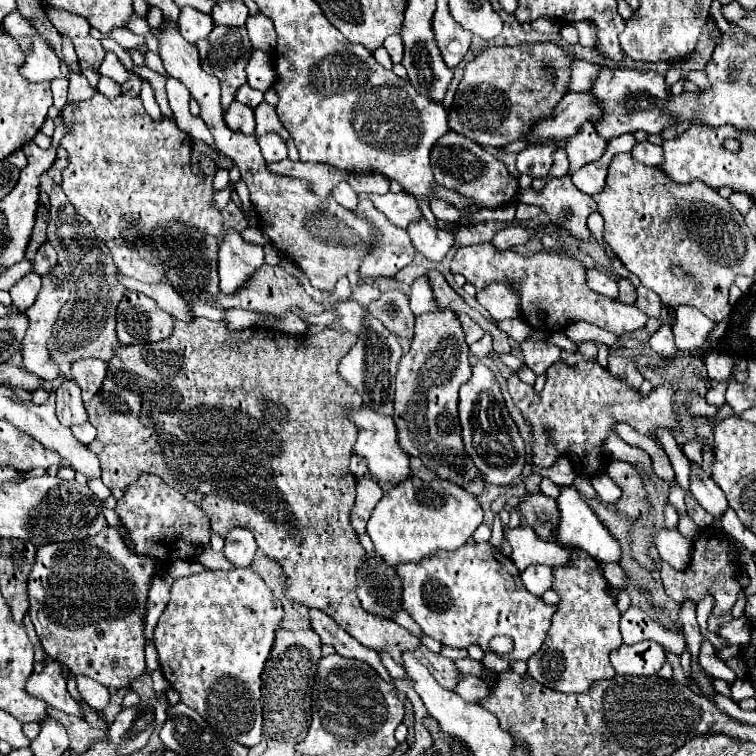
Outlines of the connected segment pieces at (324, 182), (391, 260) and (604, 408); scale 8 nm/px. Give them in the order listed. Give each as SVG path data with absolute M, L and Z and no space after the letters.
M283 159L279 163L269 163L267 167L271 167L271 171L275 171L277 175L307 179L311 187L315 187L315 193L319 195L329 195L335 189L335 185L347 179L345 171L327 163L301 163L301 161L293 163L289 159Z
M367 197L359 199L355 211L363 215L367 221L371 221L379 231L373 251L361 263L359 269L361 283L377 281L381 277L395 277L405 265L411 263L415 253L407 231L389 223L389 219L385 219L383 213L375 211L373 203Z
M557 361L547 369L547 383L541 393L533 385L523 383L517 373L507 379L509 395L521 411L523 419L531 425L533 443L531 459L537 467L549 469L561 457L575 465L575 471L585 477L595 477L605 467L603 445L609 435L615 433L615 423L629 423L635 431L647 437L657 437L657 429L679 429L673 383L655 387L649 395L641 395L639 389L625 383L625 379L603 369L597 361L579 361L573 367Z

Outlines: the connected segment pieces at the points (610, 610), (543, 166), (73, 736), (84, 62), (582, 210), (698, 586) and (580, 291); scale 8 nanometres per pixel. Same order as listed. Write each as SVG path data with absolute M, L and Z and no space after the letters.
M565 547L565 551L569 551L571 563L553 567L553 583L549 587L551 591L557 591L561 601L557 603L541 649L527 661L527 673L555 691L583 693L593 681L611 679L615 675L609 653L621 645L621 611L615 605L601 563L579 547Z
M535 145L517 155L517 169L533 179L545 179L553 165L551 153L555 147L551 145Z
M49 707L47 713L49 713L53 719L57 719L57 721L67 729L69 741L71 741L71 749L73 749L77 755L81 755L95 739L103 737L103 733L101 733L99 729L89 727L89 725L83 723L83 719L79 719L79 717L65 715L65 713L61 713L61 711L55 711L53 707Z
M75 37L75 51L77 51L77 57L79 57L79 65L81 69L85 67L99 67L103 57L105 57L105 51L101 47L101 43L93 37Z
M569 175L549 179L541 193L535 193L531 187L523 189L519 193L519 201L543 207L543 211L549 215L549 219L555 227L565 229L567 233L571 233L579 239L589 237L587 217L597 207L589 195L581 193L571 183Z
M701 531L701 535L693 541L693 553L691 553L689 567L685 571L673 571L671 565L663 563L661 565L661 579L663 579L667 595L671 599L675 599L677 603L683 603L687 599L699 601L705 593L713 593L713 597L715 597L713 615L725 615L727 611L731 611L731 607L737 599L737 591L739 591L739 583L735 583L737 569L739 569L737 553L733 551L733 545L726 539L725 535L715 533L711 539L709 533Z
M479 243L469 247L459 247L453 261L451 273L461 273L467 283L475 285L475 289L485 289L491 283L511 283L513 291L519 297L519 313L535 331L543 331L547 335L561 331L563 327L575 321L587 321L605 331L615 333L617 337L629 335L637 329L643 329L647 323L647 315L643 315L635 305L621 303L617 299L599 295L587 285L587 267L565 253L557 251L539 251L533 255L519 255L511 249L499 251L493 243Z

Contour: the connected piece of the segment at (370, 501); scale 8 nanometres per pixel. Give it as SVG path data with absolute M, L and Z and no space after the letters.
M367 477L357 479L357 499L351 513L351 525L359 535L365 533L367 519L381 497L383 497L383 491L375 479L367 479Z

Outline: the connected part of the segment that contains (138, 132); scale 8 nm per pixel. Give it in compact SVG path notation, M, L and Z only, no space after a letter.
M95 95L87 101L67 103L61 111L61 121L69 127L69 133L61 139L61 147L71 157L69 167L63 171L61 187L73 203L75 211L85 217L93 225L99 239L105 241L117 269L123 275L135 277L143 283L167 283L167 263L153 247L153 235L157 233L157 229L161 229L161 233L171 231L169 223L181 223L207 235L219 235L217 223L223 223L223 215L213 203L213 177L219 167L211 157L201 155L201 175L193 173L193 143L187 133L175 127L175 121L171 121L169 117L161 117L159 121L151 119L141 103L141 97L129 95L119 95L113 99Z

